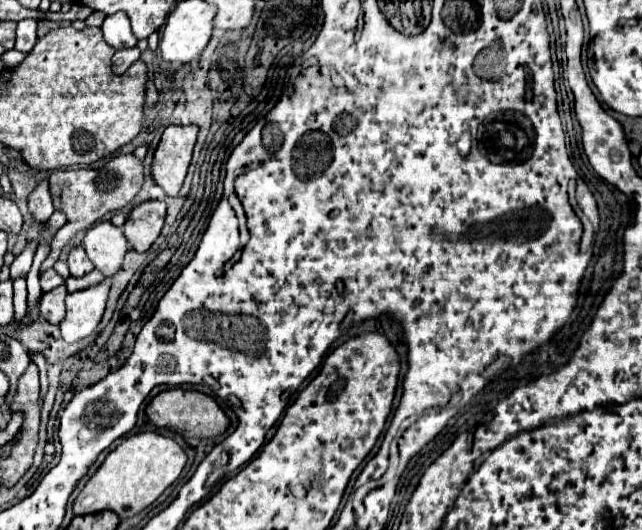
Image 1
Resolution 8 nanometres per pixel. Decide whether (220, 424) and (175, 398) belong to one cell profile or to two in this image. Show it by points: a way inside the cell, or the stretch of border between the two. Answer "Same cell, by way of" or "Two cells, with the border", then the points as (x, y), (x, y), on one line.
Same cell, by way of (198, 408)

